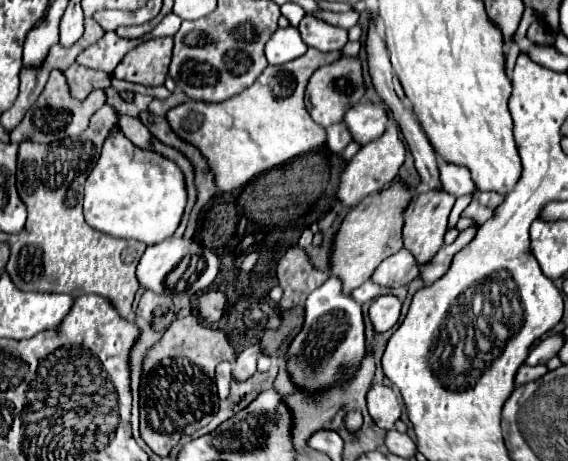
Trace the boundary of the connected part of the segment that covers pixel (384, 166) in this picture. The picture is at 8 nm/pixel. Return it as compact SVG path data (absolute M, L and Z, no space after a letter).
M392 122L388 126L388 130L384 132L384 136L380 136L378 140L372 140L372 142L364 144L360 148L360 152L348 162L348 166L346 166L344 174L342 174L342 180L340 180L340 188L338 188L340 202L344 206L352 208L362 198L366 198L368 194L380 192L384 186L388 186L396 178L400 166L404 164L404 154L406 154L406 146L404 146L404 142L400 138L400 130L396 126L396 122Z

